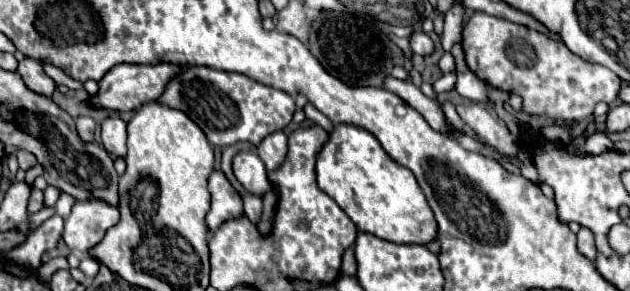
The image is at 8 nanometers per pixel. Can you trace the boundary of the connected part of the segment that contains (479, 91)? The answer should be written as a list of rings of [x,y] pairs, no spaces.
[[[464,71],[464,73],[456,73],[455,90],[470,101],[488,101],[486,95],[486,83],[480,81],[472,71]]]

